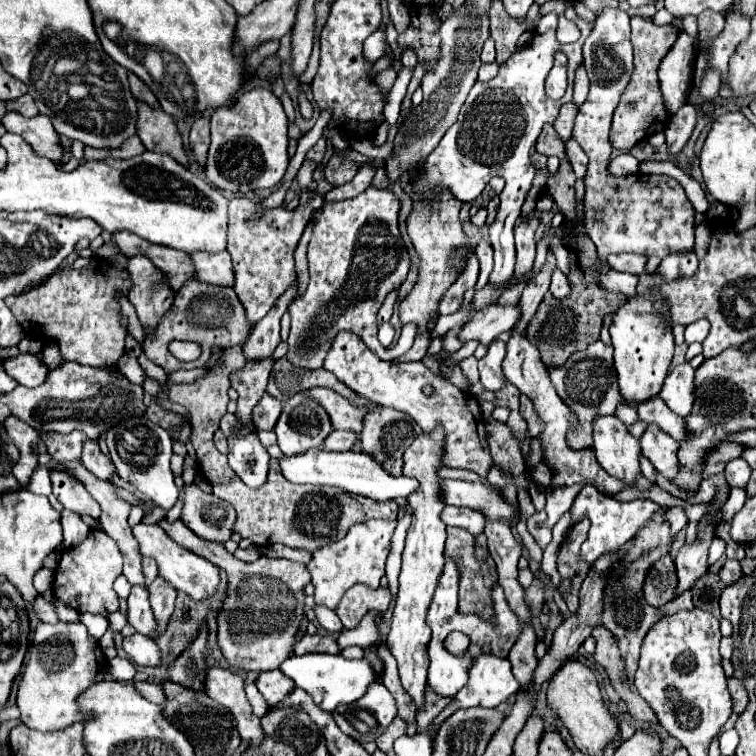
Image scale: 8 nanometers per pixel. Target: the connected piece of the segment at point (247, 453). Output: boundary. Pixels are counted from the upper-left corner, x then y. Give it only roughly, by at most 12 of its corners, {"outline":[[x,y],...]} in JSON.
{"outline":[[256,433],[228,439],[228,463],[252,489],[270,455]]}

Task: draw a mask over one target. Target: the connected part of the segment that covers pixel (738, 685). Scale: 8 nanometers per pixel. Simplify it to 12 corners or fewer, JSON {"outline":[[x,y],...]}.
{"outline":[[728,679],[734,713],[748,705],[748,693],[740,679]]}

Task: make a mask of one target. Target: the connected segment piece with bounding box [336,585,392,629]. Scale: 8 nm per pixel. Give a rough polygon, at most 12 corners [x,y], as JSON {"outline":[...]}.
{"outline":[[354,585],[342,597],[336,615],[353,629],[358,611],[386,611],[388,587]]}

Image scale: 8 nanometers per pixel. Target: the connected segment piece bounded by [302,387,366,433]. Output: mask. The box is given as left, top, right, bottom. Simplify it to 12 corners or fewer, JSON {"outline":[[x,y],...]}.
{"outline":[[328,387],[302,391],[330,415],[332,429],[362,431],[366,409]]}

